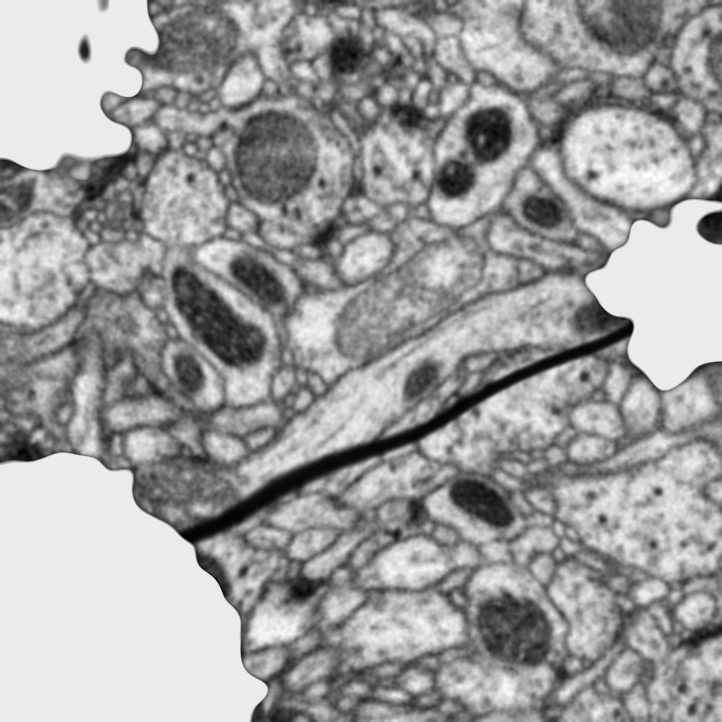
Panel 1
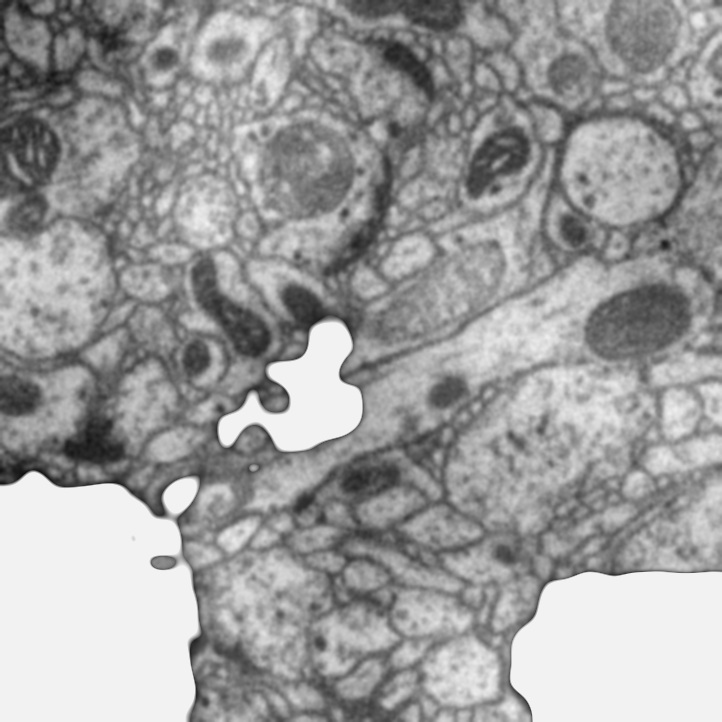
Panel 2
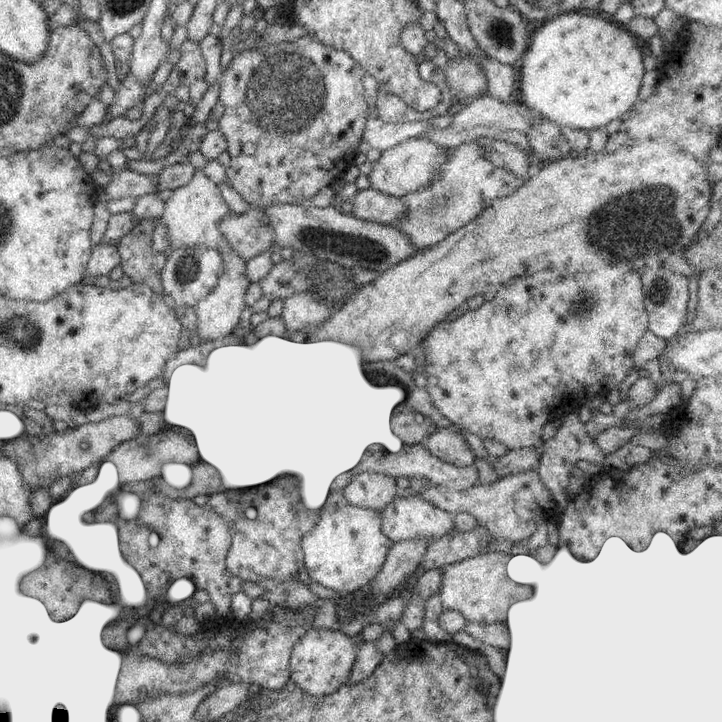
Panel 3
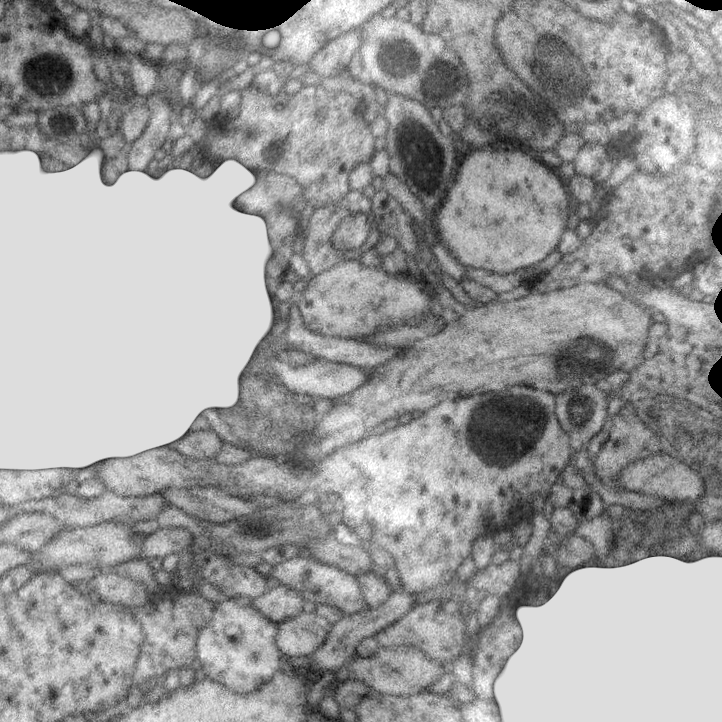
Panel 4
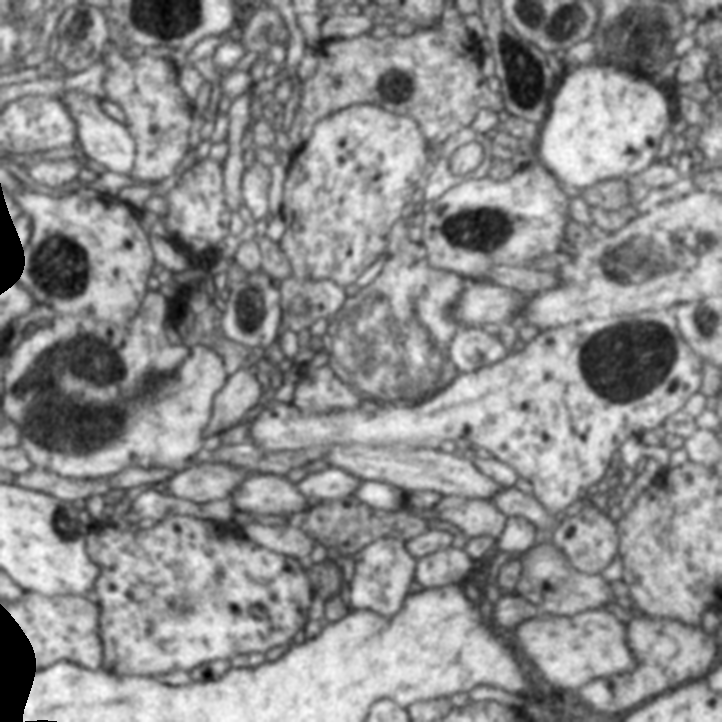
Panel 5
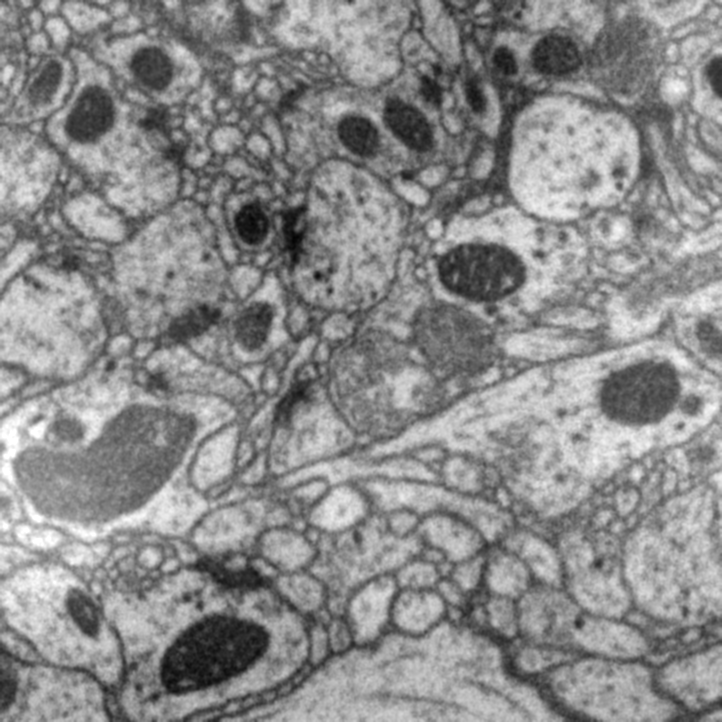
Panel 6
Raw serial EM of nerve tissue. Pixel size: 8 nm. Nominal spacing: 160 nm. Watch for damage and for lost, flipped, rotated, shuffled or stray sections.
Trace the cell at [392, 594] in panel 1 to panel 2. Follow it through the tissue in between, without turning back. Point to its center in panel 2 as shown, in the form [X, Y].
[465, 672]

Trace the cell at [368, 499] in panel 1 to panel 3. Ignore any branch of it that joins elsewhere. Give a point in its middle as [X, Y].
[446, 445]

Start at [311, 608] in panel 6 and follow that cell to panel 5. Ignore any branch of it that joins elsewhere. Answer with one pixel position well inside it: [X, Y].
[291, 542]

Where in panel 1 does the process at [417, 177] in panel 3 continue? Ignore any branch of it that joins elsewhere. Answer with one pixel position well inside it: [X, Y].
[365, 258]

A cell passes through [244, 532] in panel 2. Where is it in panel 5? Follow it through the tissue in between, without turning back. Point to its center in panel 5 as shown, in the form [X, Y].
[335, 484]

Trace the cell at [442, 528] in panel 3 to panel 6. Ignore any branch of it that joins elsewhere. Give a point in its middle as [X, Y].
[415, 614]

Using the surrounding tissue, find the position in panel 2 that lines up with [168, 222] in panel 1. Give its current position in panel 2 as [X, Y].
[192, 235]

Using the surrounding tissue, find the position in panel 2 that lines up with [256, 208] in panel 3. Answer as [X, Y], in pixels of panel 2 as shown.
[275, 284]

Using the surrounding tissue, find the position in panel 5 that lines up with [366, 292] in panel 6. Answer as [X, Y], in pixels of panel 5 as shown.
[370, 256]

